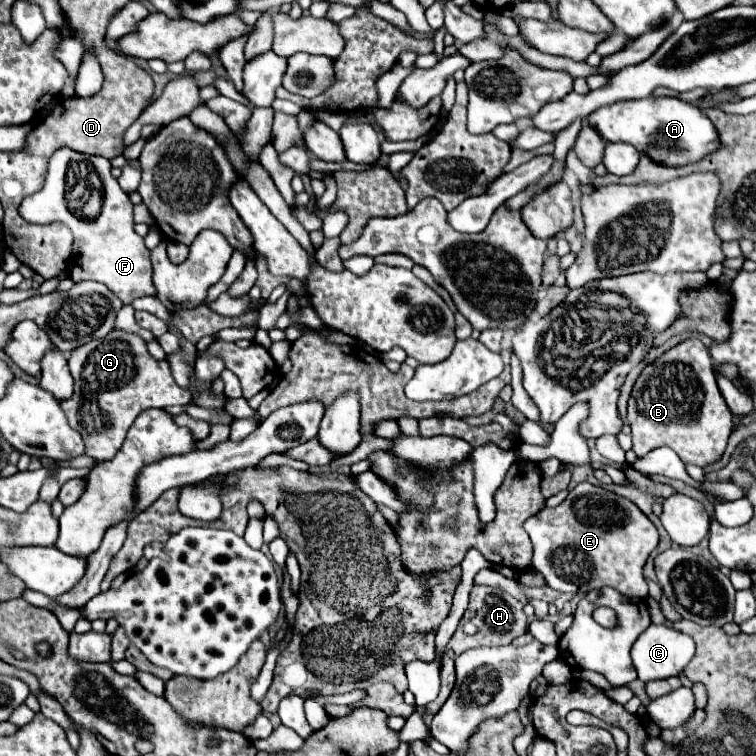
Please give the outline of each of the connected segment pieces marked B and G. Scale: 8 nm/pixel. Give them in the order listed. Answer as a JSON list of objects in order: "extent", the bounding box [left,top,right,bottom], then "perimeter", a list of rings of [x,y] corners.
[{"extent":[628,339,732,467],"perimeter":[[[686,339],[642,369],[628,399],[628,423],[638,457],[656,447],[670,447],[684,463],[698,467],[722,459],[732,433],[732,413],[718,391],[714,365],[702,341]]]},{"extent":[60,331,192,461],"perimeter":[[[112,331],[104,339],[94,339],[72,351],[72,355],[68,359],[68,367],[74,377],[74,393],[70,399],[60,401],[60,407],[66,413],[68,423],[82,435],[84,445],[86,445],[84,455],[88,455],[96,461],[108,461],[118,453],[128,429],[132,427],[132,423],[136,421],[136,417],[142,411],[152,409],[152,407],[164,409],[168,405],[188,405],[192,401],[190,399],[192,393],[184,387],[178,387],[178,383],[174,381],[168,361],[156,361],[148,353],[146,341],[140,339],[138,335]]]}]

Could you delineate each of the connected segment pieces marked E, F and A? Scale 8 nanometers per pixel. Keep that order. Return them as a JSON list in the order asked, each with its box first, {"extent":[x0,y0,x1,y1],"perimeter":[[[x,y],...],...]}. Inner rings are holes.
[{"extent":[524,483,660,599],"perimeter":[[[580,483],[568,493],[568,497],[558,507],[544,507],[536,517],[530,517],[524,523],[524,529],[534,545],[532,567],[544,575],[548,587],[564,593],[588,593],[592,589],[608,585],[632,599],[642,599],[648,595],[648,585],[642,575],[642,567],[648,555],[656,549],[660,537],[654,523],[632,501],[602,487]]]},{"extent":[20,149,156,303],"perimeter":[[[58,149],[50,157],[44,189],[22,201],[20,215],[30,223],[40,225],[56,221],[64,223],[74,235],[68,277],[74,283],[84,279],[100,281],[124,303],[130,303],[138,297],[156,295],[156,287],[152,283],[150,251],[146,249],[144,239],[134,231],[132,201],[112,177],[110,169],[110,161],[100,155],[82,155],[72,149]],[[70,179],[84,181],[84,189],[78,199],[72,197],[74,187]]]},{"extent":[586,97,720,167],"perimeter":[[[646,97],[616,101],[612,105],[600,107],[586,117],[586,123],[600,133],[604,141],[624,141],[634,145],[640,153],[662,165],[678,167],[684,163],[698,161],[700,157],[714,153],[720,147],[716,129],[700,109],[680,99],[668,97]]]}]

